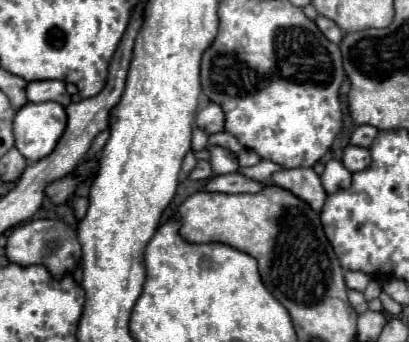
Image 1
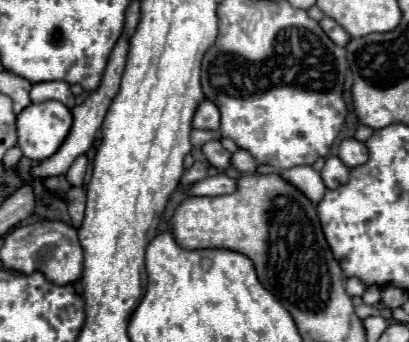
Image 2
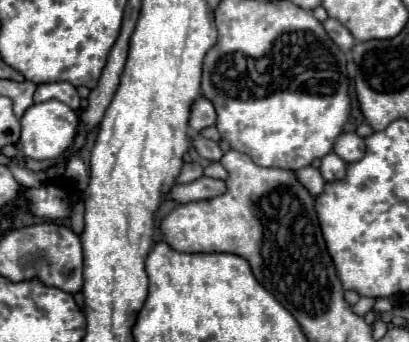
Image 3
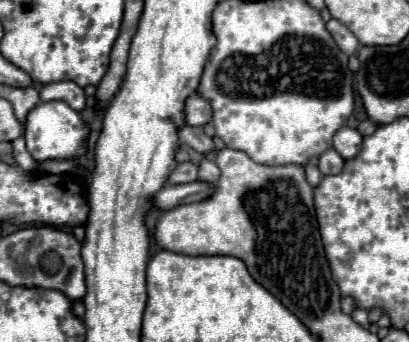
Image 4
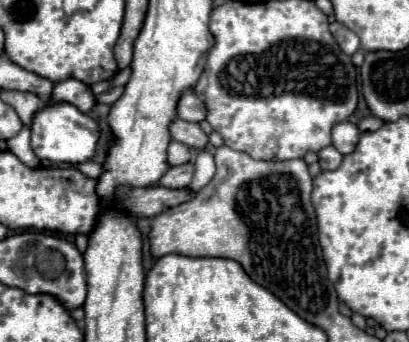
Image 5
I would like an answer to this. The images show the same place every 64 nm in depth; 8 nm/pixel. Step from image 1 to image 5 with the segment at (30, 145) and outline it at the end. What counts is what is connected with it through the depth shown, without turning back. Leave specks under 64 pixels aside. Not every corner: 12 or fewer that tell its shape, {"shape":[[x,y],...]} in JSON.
{"shape":[[64,102],[32,120],[40,160],[82,164],[96,154],[94,118]]}

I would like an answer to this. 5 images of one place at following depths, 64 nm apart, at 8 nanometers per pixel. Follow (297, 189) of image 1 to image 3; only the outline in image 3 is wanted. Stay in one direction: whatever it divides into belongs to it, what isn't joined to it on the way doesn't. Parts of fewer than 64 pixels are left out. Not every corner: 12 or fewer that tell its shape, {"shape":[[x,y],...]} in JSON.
{"shape":[[314,166],[296,172],[298,180],[318,196],[324,178]]}

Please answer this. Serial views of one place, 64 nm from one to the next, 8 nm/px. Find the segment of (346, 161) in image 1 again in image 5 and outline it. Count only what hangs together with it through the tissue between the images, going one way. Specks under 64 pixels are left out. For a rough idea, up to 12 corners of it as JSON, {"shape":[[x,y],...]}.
{"shape":[[340,122],[332,128],[332,144],[350,154],[360,138],[358,126]]}

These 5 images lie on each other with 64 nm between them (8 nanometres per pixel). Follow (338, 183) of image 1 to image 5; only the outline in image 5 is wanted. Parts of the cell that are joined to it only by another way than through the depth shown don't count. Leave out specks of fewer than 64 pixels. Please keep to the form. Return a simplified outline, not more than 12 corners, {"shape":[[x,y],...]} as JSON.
{"shape":[[334,146],[318,152],[322,170],[336,170],[342,154]]}

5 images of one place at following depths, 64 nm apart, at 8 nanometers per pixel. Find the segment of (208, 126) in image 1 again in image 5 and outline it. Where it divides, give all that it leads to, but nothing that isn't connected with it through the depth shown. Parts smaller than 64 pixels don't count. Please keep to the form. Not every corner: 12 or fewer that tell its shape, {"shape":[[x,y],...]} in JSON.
{"shape":[[192,90],[180,94],[176,116],[202,122],[206,106]]}

